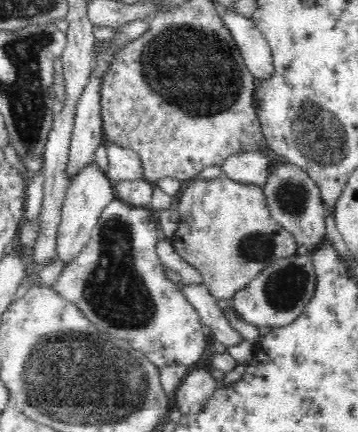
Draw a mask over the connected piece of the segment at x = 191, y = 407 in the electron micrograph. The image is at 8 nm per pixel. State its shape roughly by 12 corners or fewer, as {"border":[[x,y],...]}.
{"border":[[193,367],[176,389],[182,414],[198,414],[218,382]]}

